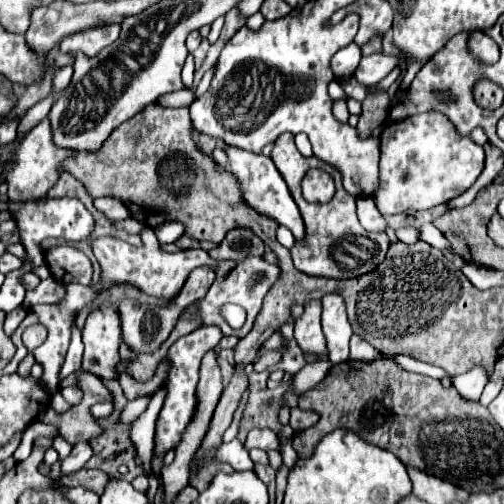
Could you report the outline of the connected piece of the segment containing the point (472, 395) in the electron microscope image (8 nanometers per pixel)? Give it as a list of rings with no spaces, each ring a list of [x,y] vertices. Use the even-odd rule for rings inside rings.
[[[477,365],[473,367],[471,371],[463,373],[463,375],[457,375],[457,377],[449,377],[453,381],[453,387],[469,401],[477,401],[483,393],[483,387],[487,385],[489,381],[489,375],[487,375],[487,369]]]

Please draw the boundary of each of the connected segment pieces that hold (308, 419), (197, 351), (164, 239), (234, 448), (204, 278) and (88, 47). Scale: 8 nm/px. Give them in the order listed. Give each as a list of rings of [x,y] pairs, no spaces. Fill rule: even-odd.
[[[291,407],[289,425],[291,425],[295,431],[297,431],[297,429],[309,429],[309,427],[313,427],[317,421],[319,421],[319,413],[305,411],[305,409],[299,409],[299,407]]]
[[[203,325],[199,329],[195,329],[189,335],[179,337],[167,351],[167,359],[169,359],[169,373],[167,373],[167,381],[165,381],[165,401],[163,401],[163,409],[157,417],[157,427],[155,427],[155,453],[157,455],[165,455],[167,451],[175,449],[181,443],[183,433],[187,431],[189,423],[195,417],[197,411],[197,381],[199,381],[199,365],[203,355],[207,353],[207,349],[215,347],[219,343],[219,339],[223,337],[221,329],[215,325]]]
[[[163,223],[159,229],[155,229],[155,235],[161,243],[175,243],[185,233],[181,223]]]
[[[233,439],[231,443],[223,443],[217,451],[217,459],[229,463],[235,471],[255,471],[255,463],[251,461],[247,449],[239,439]]]
[[[197,267],[187,277],[187,283],[181,287],[179,295],[175,295],[173,303],[193,303],[195,299],[203,299],[215,281],[215,271],[211,267]]]
[[[119,25],[113,27],[97,27],[83,33],[75,33],[61,41],[61,53],[83,53],[87,57],[95,57],[103,47],[109,47],[119,39]]]

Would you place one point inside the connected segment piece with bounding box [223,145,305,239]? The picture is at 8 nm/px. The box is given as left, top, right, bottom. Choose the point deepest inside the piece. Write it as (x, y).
(263, 189)

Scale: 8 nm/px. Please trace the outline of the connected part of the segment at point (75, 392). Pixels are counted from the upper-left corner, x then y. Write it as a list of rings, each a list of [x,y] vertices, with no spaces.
[[[71,385],[71,387],[61,389],[61,395],[63,395],[63,399],[65,399],[69,405],[77,405],[77,403],[81,401],[81,397],[83,397],[83,393],[81,393],[81,389],[79,389],[77,385]]]

